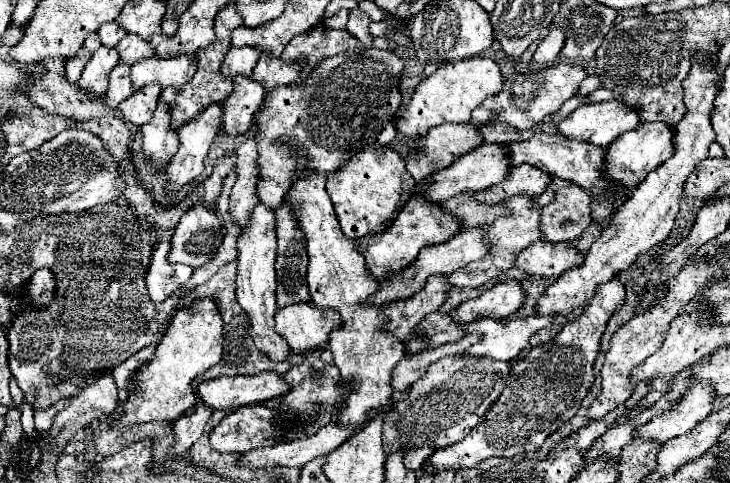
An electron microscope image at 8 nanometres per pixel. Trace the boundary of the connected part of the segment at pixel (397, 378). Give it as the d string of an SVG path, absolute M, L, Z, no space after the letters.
M464 336L458 342L452 344L444 344L442 348L432 348L432 350L424 350L420 354L412 354L412 356L404 356L396 368L392 370L392 388L396 392L404 392L408 388L408 384L412 384L412 380L418 380L424 374L424 368L428 368L428 364L444 358L444 356L456 356L458 352L464 352L464 348L472 346L476 340L472 340L472 336Z

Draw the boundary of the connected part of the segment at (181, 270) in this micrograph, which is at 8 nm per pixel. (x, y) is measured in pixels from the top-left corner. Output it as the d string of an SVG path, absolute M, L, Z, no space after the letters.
M162 238L158 248L152 254L152 266L146 278L148 284L148 294L150 300L154 304L164 302L166 298L170 298L174 292L178 292L182 288L182 284L192 276L192 268L190 266L182 266L182 264L168 264L166 254L168 254L168 238Z

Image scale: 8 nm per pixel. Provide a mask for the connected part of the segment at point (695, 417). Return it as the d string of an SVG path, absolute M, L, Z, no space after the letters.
M702 384L692 386L670 410L654 416L650 422L634 430L634 438L644 438L652 442L666 442L670 438L690 432L698 422L702 422L712 410L712 392Z

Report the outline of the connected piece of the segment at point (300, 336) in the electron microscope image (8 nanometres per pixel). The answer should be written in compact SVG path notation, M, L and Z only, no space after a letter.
M312 302L280 308L274 322L276 332L288 340L296 354L304 354L306 350L328 342L332 328L340 326L340 320L336 320L336 312L332 308L320 310Z

